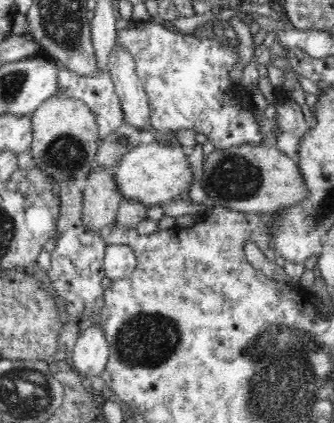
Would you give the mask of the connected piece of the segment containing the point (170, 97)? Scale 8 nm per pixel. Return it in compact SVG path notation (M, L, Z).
M149 21L130 22L117 36L135 58L137 73L146 88L153 129L166 136L181 129L203 133L216 150L243 144L259 146L265 140L259 122L264 112L251 99L258 91L257 85L247 90L241 79L231 76L239 64L239 46L235 40L226 35L209 40Z

